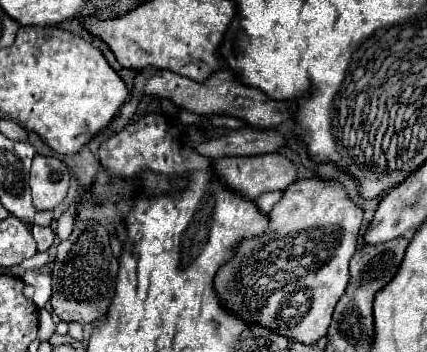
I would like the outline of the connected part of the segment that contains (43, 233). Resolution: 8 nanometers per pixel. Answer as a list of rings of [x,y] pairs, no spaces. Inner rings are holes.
[[[34,225],[32,227],[32,235],[34,235],[34,241],[38,245],[38,251],[48,251],[52,241],[54,241],[54,231],[50,227],[40,227],[40,225]]]

